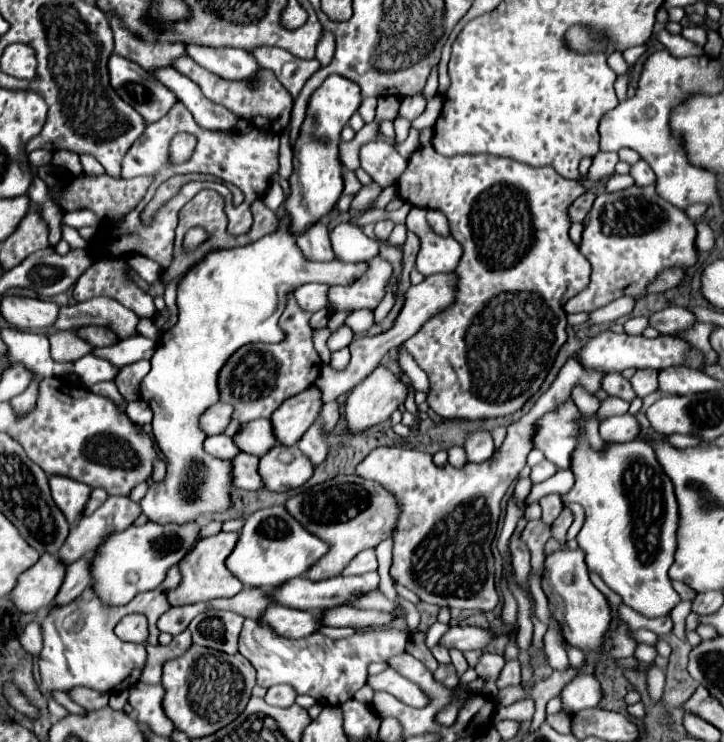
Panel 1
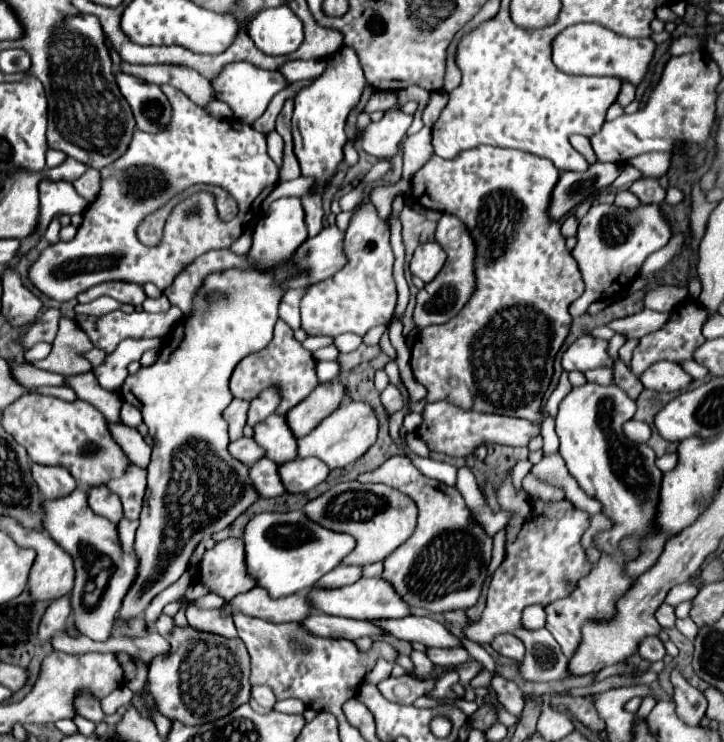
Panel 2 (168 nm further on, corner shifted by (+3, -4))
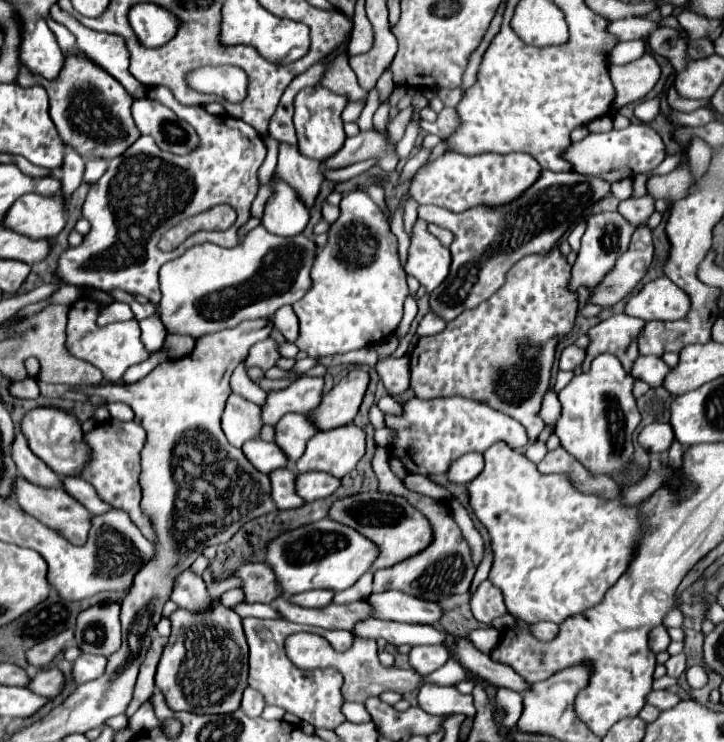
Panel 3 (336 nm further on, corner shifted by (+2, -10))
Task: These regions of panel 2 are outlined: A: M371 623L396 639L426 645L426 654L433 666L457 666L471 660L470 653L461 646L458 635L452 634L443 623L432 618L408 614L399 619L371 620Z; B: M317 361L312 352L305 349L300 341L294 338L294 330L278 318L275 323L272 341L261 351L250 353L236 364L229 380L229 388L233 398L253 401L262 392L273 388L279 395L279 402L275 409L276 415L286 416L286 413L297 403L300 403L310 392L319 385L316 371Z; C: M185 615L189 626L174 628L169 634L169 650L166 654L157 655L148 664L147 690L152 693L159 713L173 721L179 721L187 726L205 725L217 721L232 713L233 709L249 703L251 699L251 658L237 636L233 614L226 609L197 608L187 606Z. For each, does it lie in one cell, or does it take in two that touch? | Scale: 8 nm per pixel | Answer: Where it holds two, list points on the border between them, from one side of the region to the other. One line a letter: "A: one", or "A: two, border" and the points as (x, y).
A: two, border (460, 646), (432, 646), (427, 648)
B: one
C: two, border (189, 626), (198, 631), (214, 633), (224, 637), (237, 636)

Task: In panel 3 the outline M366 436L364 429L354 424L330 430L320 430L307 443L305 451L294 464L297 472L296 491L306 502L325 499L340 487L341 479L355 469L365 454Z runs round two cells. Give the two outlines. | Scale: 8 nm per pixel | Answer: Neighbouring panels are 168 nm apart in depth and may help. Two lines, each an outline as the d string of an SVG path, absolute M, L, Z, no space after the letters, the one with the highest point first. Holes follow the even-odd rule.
M354 424L337 427L330 430L320 430L307 443L305 451L294 464L295 472L309 473L310 471L325 472L334 475L341 480L345 475L353 471L357 462L360 462L365 454L366 436L364 429Z
M310 471L297 473L296 491L306 502L325 499L340 487L341 481L334 475L325 472Z

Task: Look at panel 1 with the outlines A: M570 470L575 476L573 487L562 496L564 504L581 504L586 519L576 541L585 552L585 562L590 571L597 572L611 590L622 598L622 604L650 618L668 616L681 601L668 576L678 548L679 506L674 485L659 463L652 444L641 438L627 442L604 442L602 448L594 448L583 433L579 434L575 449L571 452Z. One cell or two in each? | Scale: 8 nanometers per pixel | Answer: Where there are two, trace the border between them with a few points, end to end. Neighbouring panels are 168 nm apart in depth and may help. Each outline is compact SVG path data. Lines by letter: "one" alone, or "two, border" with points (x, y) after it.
A: one

